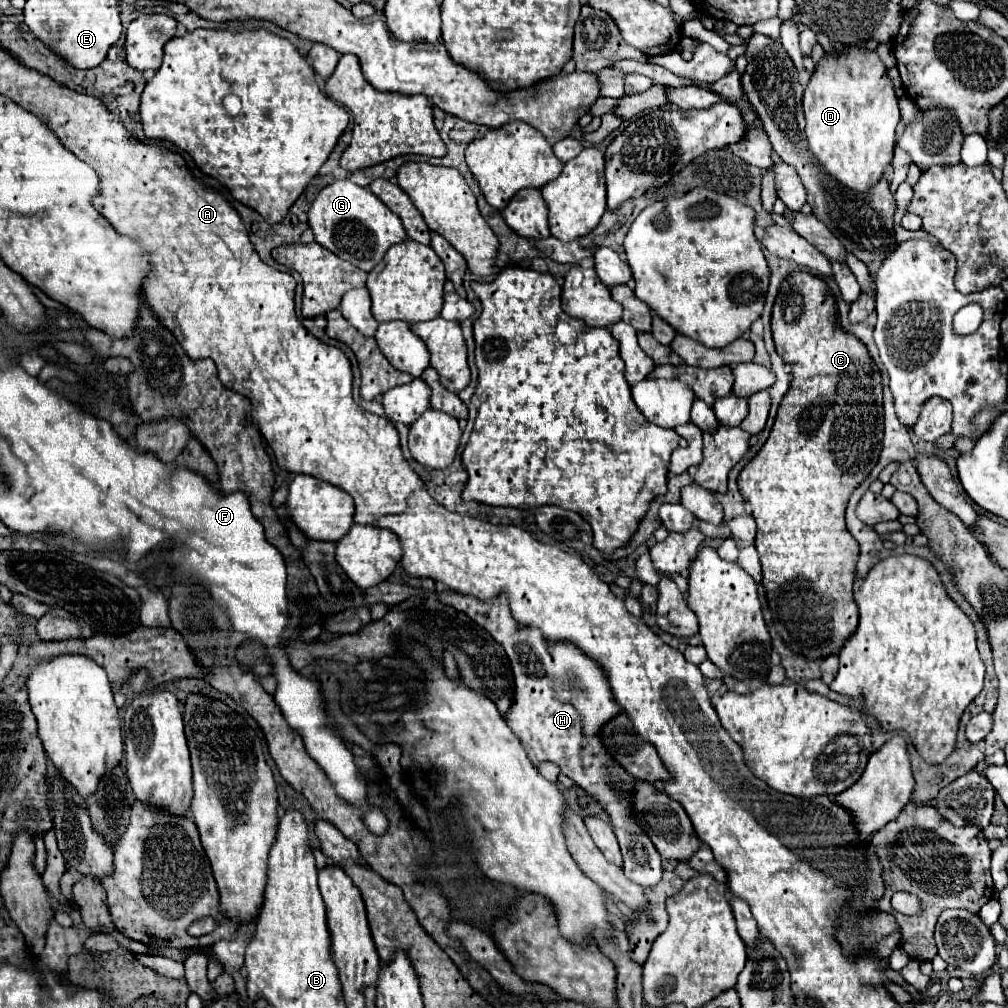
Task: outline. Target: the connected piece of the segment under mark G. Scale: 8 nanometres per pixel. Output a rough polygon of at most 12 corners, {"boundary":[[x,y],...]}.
{"boundary":[[334,182],[314,198],[318,244],[364,272],[408,238],[368,188]]}

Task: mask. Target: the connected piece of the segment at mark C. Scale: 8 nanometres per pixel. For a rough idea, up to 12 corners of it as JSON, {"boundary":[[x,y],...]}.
{"boundary":[[828,284],[772,308],[792,384],[738,488],[774,626],[814,660],[858,626],[844,510],[882,376]]}

